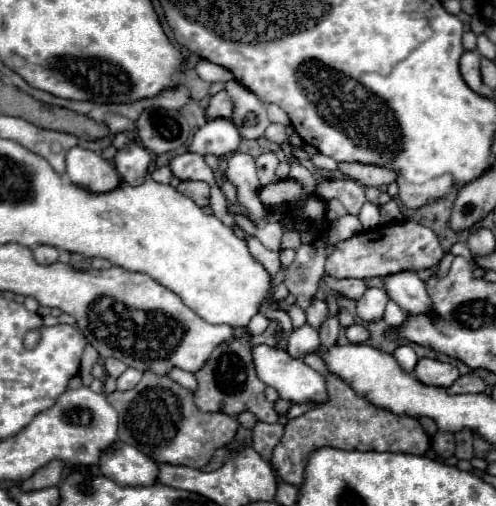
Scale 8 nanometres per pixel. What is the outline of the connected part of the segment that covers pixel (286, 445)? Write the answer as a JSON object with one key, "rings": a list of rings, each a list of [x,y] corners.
{"rings":[[[333,373],[325,375],[325,383],[329,393],[327,403],[303,413],[301,417],[289,419],[289,423],[285,425],[285,435],[273,451],[271,465],[281,481],[301,487],[305,463],[309,461],[309,455],[313,455],[313,451],[321,447],[341,451],[391,451],[411,455],[425,455],[429,451],[431,437],[423,431],[421,423],[415,417],[395,415],[389,409],[369,403]]]}

